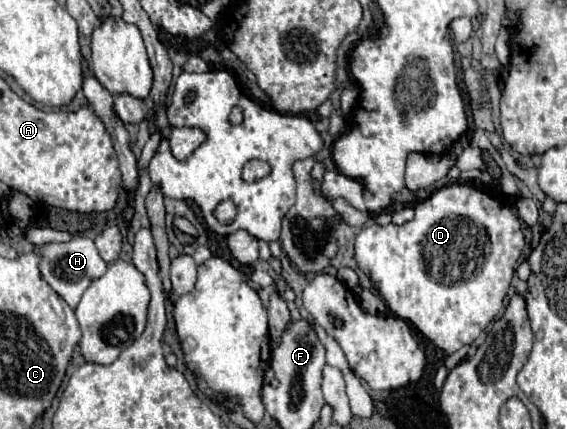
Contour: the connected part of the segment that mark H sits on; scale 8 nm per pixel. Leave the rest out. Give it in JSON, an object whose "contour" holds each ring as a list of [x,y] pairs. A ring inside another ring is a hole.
{"contour":[[[74,237],[72,241],[66,243],[48,243],[42,247],[40,255],[42,255],[40,263],[42,277],[72,309],[76,309],[82,293],[92,285],[92,281],[100,279],[106,273],[106,263],[100,257],[94,241],[88,237]]]}

